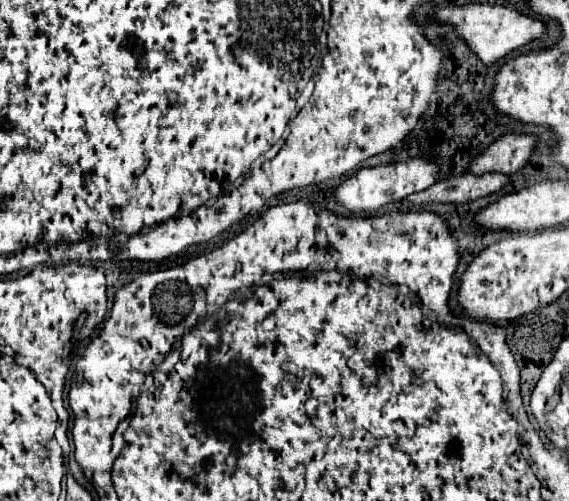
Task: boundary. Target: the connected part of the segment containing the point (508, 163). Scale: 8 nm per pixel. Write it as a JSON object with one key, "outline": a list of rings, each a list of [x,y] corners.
{"outline":[[[511,133],[499,137],[487,149],[477,153],[477,157],[473,157],[469,171],[475,175],[513,173],[527,163],[535,147],[535,141],[537,141],[535,135],[523,135],[523,133]]]}

